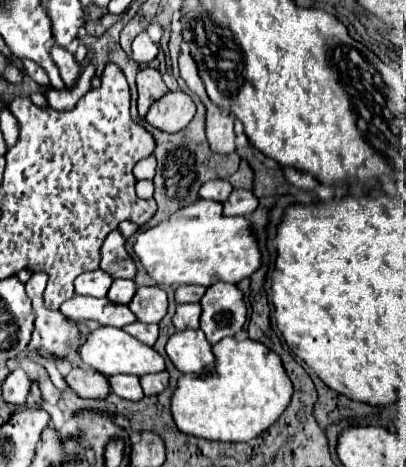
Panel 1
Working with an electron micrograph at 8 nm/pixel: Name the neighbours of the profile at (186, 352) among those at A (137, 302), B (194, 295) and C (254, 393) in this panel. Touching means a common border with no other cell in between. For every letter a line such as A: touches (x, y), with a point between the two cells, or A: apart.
A: apart
B: apart
C: touches (206, 373)

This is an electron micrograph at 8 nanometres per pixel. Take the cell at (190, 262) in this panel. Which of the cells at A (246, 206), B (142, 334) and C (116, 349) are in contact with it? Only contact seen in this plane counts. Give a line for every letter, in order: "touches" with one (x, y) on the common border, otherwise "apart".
A: touches (232, 216)
B: apart
C: apart

